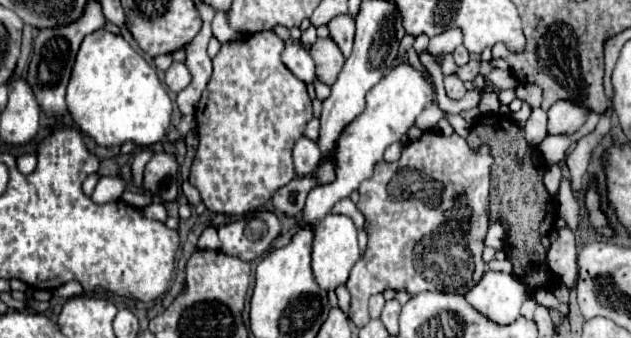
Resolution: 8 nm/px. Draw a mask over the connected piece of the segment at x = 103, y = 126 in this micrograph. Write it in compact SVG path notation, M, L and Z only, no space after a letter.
M105 29L87 35L81 43L67 87L67 107L79 129L103 147L121 147L125 143L151 147L159 143L171 125L173 111L155 67L131 49L121 35Z

